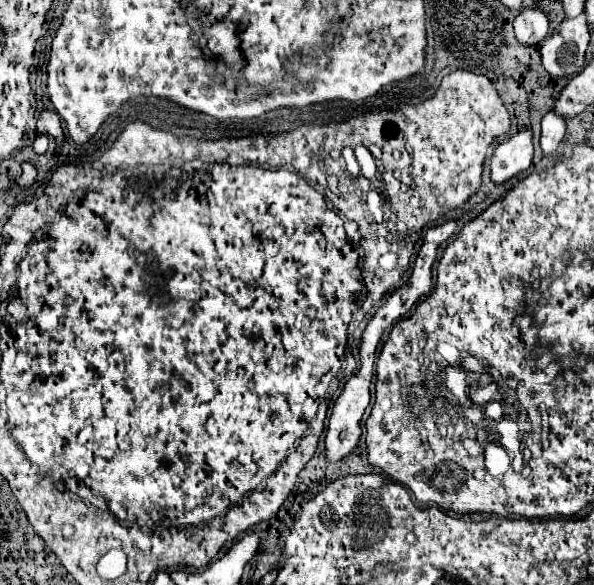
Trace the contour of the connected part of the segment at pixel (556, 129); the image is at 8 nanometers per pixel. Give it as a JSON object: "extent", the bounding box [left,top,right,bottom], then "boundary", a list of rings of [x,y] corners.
{"extent":[540,111,566,157],"boundary":[[[552,111],[544,115],[544,119],[542,119],[542,137],[540,137],[540,149],[542,149],[544,157],[556,155],[556,149],[558,149],[560,141],[564,139],[564,131],[566,131],[566,125],[564,125],[562,117],[554,115]]]}

